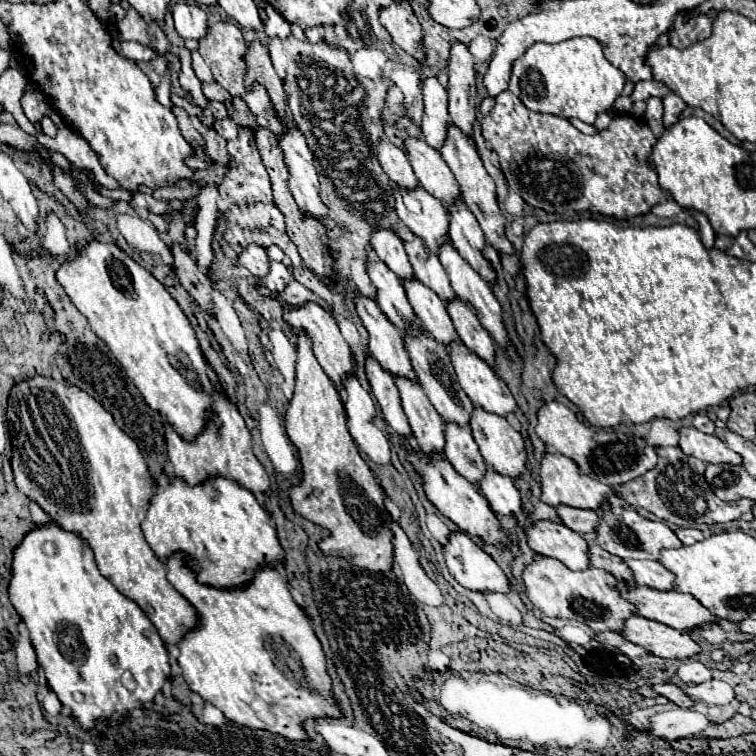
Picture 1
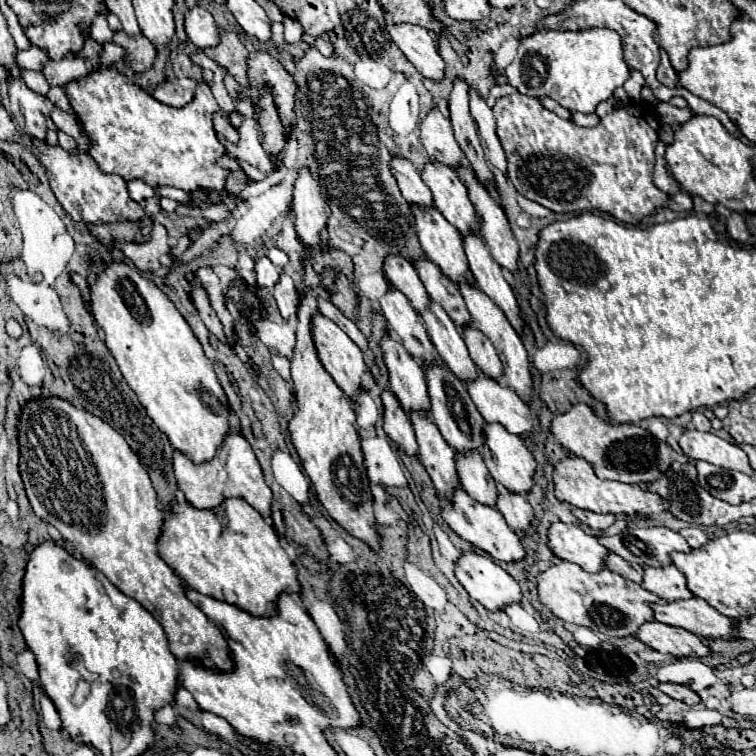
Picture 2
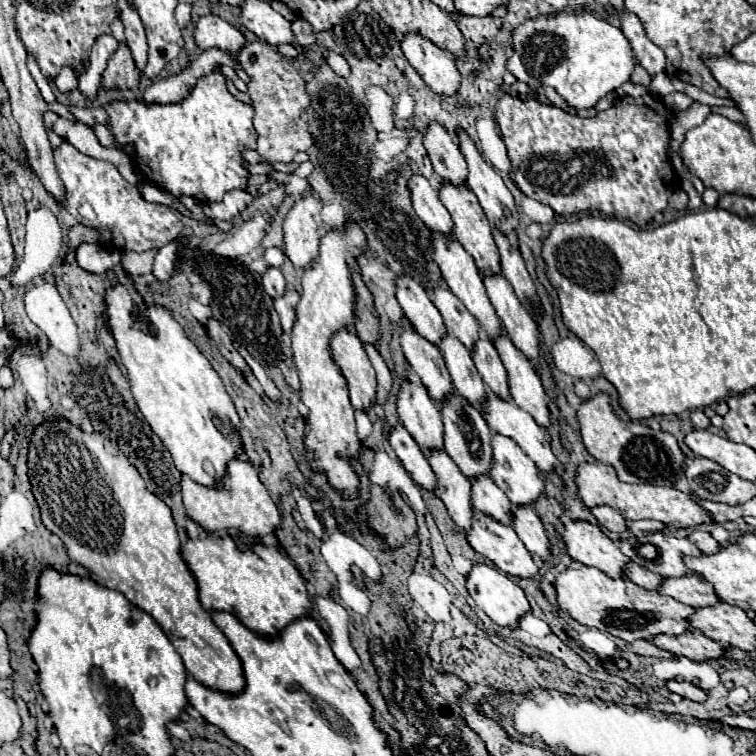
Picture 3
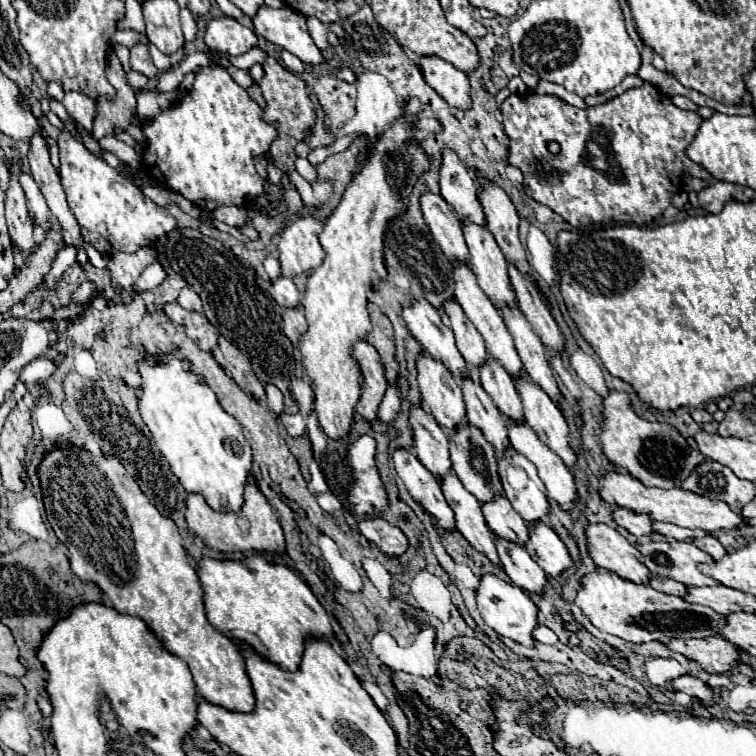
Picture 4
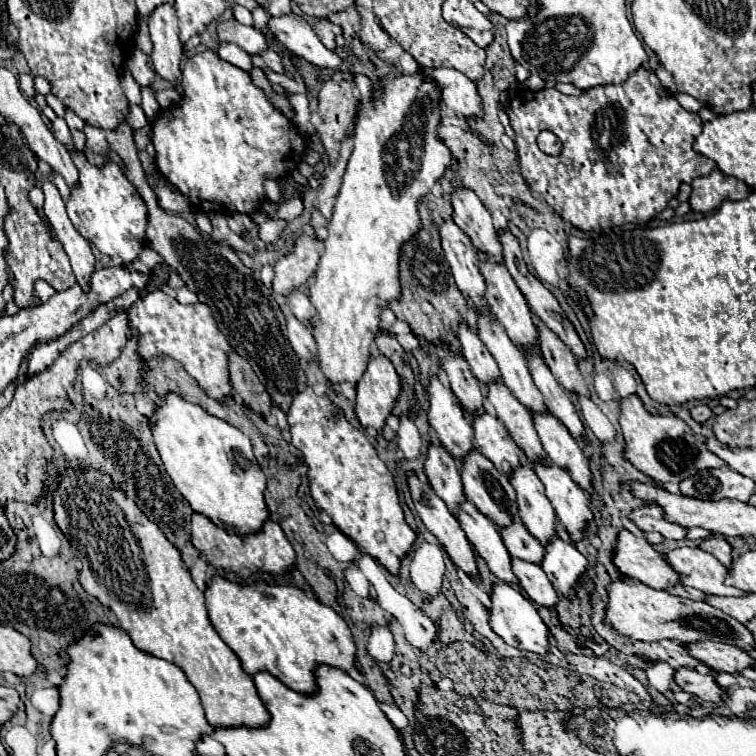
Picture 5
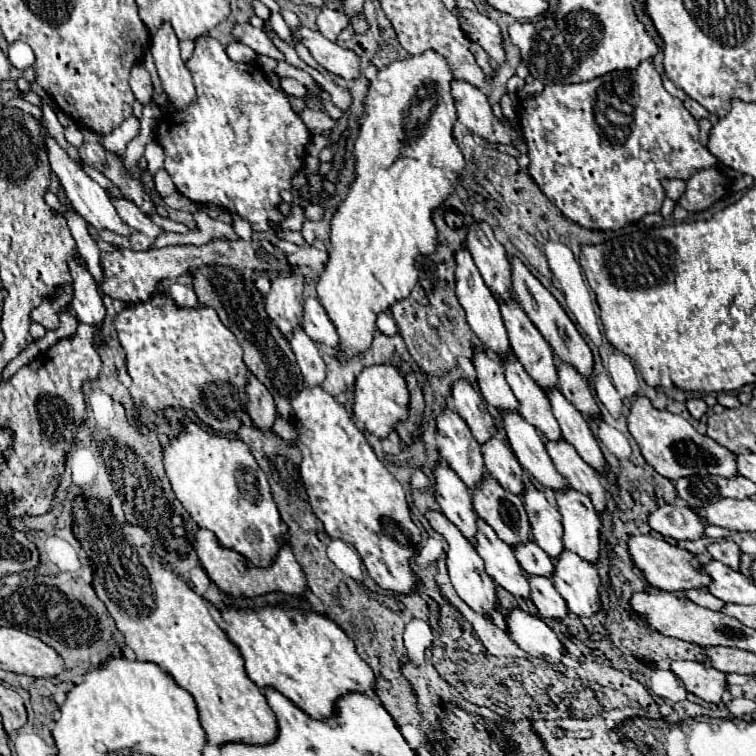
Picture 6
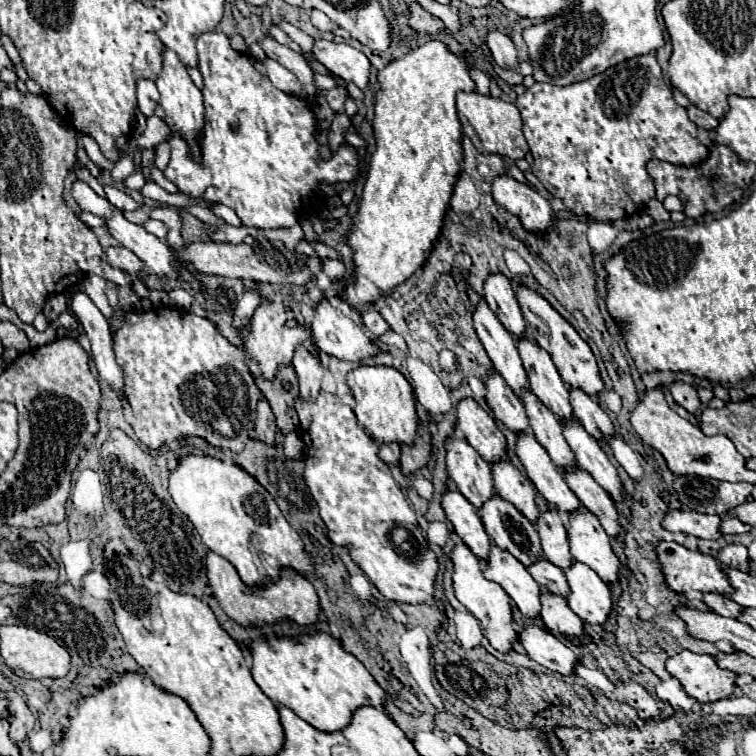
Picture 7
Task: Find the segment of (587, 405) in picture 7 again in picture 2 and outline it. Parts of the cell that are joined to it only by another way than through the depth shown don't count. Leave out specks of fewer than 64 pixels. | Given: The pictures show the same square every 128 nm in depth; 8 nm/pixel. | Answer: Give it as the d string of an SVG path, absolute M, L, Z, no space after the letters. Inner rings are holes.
M464 160L460 166L456 166L454 170L456 170L458 178L462 180L462 184L466 186L468 196L470 196L470 202L472 202L472 206L476 208L476 214L480 216L480 234L482 234L482 238L484 238L484 242L486 242L492 258L494 258L500 266L508 268L510 272L516 272L516 270L518 270L518 244L516 244L516 240L514 240L514 234L512 234L512 230L510 230L508 218L506 218L502 206L494 200L494 196L492 196L490 190L484 186L484 182L478 180L476 172L472 170L472 166L470 166L466 160Z

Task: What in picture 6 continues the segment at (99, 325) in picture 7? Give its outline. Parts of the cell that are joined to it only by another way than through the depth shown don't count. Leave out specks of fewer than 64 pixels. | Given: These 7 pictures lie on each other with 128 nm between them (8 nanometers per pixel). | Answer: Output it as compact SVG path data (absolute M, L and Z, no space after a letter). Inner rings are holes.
M72 258L68 262L70 266L70 276L72 276L72 286L74 286L74 300L72 300L72 310L78 318L78 322L84 324L102 324L106 316L106 308L102 302L100 292L96 290L96 282L92 274L88 272L88 266L80 258Z

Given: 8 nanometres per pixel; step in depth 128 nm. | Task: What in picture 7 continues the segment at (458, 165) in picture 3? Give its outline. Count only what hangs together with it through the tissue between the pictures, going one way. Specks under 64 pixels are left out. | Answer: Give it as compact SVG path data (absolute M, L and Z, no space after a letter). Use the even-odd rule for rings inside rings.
M496 272L486 278L484 298L488 300L488 306L492 308L492 312L496 312L496 316L500 316L500 322L508 328L508 332L514 338L524 336L526 324L524 324L518 300L514 296L514 290L510 286L510 280L504 274Z

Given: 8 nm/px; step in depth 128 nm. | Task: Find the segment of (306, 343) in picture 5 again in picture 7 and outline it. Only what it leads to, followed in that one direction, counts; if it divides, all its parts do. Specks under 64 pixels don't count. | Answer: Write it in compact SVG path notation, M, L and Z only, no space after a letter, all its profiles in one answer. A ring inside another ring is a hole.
M300 344L294 352L292 366L294 366L298 382L300 382L300 396L304 400L316 400L316 396L320 392L322 376L326 372L322 362L306 346Z

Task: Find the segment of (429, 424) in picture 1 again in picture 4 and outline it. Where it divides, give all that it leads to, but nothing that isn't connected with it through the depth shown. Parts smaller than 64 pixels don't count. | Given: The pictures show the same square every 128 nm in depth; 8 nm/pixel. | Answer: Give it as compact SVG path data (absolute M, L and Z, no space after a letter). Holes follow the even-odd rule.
M450 470L442 480L440 480L444 498L448 500L450 508L454 510L454 518L456 518L456 528L462 532L462 536L478 550L484 552L494 564L498 562L496 556L496 546L492 540L492 532L480 512L480 502L476 500L476 496L472 496L464 484L460 482L460 478L456 476L454 470Z

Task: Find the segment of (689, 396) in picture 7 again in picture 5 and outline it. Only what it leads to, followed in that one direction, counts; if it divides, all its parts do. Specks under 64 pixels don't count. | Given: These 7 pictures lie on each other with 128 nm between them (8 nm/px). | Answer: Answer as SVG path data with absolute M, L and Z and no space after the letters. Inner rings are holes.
M706 404L692 406L692 408L690 408L690 414L692 414L692 418L694 418L696 422L700 422L700 424L704 424L708 418L712 418L712 410L710 410Z

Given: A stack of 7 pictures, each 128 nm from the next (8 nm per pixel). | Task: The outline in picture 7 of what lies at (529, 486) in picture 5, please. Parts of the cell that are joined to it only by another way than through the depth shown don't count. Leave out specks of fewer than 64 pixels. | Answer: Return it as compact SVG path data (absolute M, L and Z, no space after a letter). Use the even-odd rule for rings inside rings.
M542 510L536 520L536 530L540 534L544 556L558 568L568 568L572 564L572 554L568 550L566 528L556 510Z

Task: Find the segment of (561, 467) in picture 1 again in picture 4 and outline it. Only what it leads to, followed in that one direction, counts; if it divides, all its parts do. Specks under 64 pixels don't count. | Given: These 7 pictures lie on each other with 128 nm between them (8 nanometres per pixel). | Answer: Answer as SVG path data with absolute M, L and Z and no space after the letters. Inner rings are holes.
M606 472L600 476L600 490L598 490L600 498L608 504L616 504L622 506L630 512L636 514L648 514L652 520L660 520L660 522L670 522L676 526L684 526L684 528L700 528L704 532L714 532L720 528L736 528L742 524L742 518L724 502L720 500L710 500L704 496L698 496L694 492L688 492L684 488L670 488L670 490L660 490L660 488L648 488L644 484L640 484L638 480L634 480L628 474L622 472Z

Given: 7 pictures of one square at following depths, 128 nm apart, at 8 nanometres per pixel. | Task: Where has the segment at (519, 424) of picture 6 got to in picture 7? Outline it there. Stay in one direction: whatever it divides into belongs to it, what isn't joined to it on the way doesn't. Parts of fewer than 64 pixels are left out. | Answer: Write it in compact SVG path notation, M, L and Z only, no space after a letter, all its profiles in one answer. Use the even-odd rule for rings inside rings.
M518 432L516 442L516 454L526 468L528 478L536 486L536 490L562 512L572 512L580 506L580 500L576 494L568 488L568 484L562 478L562 472L552 464L548 452L544 452L542 444L534 438L534 434Z

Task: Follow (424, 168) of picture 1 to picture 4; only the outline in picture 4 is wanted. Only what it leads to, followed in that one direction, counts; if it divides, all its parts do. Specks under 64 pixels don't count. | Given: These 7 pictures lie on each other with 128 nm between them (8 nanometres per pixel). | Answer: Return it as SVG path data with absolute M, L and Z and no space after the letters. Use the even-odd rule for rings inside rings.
M468 218L462 220L462 230L470 252L468 266L476 274L480 288L494 302L496 308L504 304L516 304L516 294L510 286L506 270L508 262L498 248L492 232L486 226L474 224Z

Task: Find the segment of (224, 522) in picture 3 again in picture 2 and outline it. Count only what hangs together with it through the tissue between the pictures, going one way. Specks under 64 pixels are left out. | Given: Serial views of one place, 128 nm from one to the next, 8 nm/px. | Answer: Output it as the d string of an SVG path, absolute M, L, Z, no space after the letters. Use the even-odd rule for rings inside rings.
M230 430L224 438L224 442L218 446L216 456L204 464L192 462L186 454L174 450L174 474L180 490L184 492L186 500L196 506L196 508L216 508L224 498L228 496L242 496L248 500L262 516L270 514L270 504L272 504L272 492L264 482L262 468L252 452L250 442L242 432Z

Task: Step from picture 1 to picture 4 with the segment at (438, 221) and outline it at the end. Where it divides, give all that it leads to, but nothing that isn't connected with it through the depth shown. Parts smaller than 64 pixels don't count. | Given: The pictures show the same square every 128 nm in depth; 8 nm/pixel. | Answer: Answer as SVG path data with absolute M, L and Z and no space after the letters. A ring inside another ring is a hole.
M454 260L452 262L454 268L454 286L456 286L456 294L454 300L462 306L462 310L466 312L466 316L470 318L470 322L478 328L478 332L484 336L486 342L486 350L490 356L496 356L496 360L500 360L500 364L504 364L504 368L508 370L510 376L516 376L516 372L522 372L522 362L518 358L518 352L514 348L514 340L510 340L510 332L498 312L498 308L490 302L490 298L482 292L482 288L478 286L478 280L474 276L474 272L462 262L462 260Z

